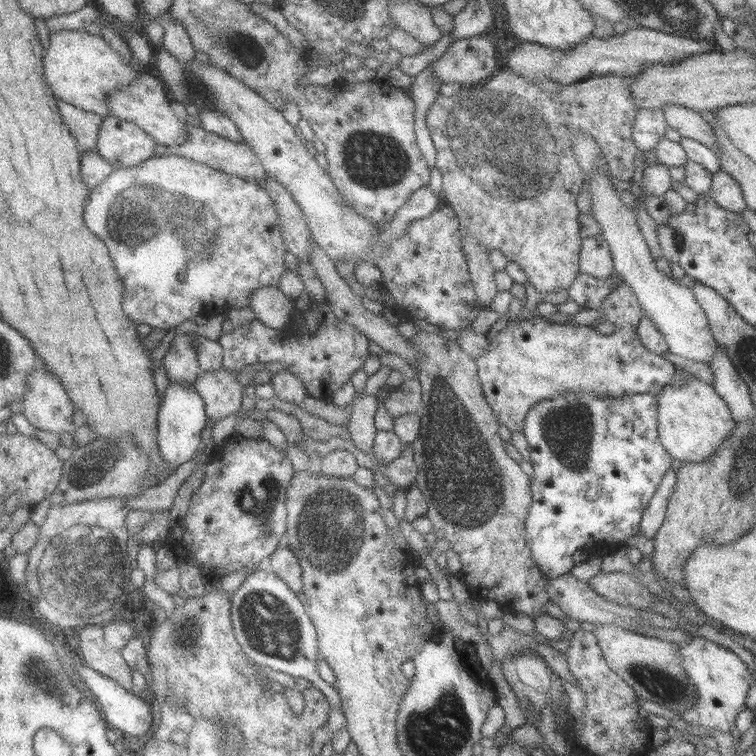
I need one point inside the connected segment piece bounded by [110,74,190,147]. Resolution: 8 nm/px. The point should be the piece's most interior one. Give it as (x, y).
(146, 101)

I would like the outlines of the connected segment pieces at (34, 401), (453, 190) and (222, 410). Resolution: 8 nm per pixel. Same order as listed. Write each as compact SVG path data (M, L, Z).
M34 369L28 377L28 391L24 395L23 405L25 410L23 413L30 419L30 422L36 428L55 432L58 435L72 433L76 436L78 426L74 424L74 412L77 411L77 406L72 400L70 392L60 378L53 373L48 373L44 369Z
M501 68L490 78L479 84L462 85L462 90L458 91L451 97L440 95L430 110L426 114L426 125L430 131L434 146L437 150L436 167L442 174L443 191L446 194L446 202L448 206L459 216L459 227L462 228L463 234L478 240L479 246L486 251L499 250L506 259L517 264L524 270L527 276L527 282L533 284L538 292L555 293L563 288L572 285L572 281L579 273L579 257L583 239L580 237L580 223L578 220L579 208L576 205L578 194L584 183L584 172L574 156L574 148L572 148L572 135L574 131L580 131L584 135L590 135L599 143L602 154L606 156L606 162L609 165L611 174L620 181L630 181L634 174L634 160L638 148L632 140L632 127L636 121L636 115L639 113L638 106L634 102L634 98L630 96L631 77L622 77L614 74L590 77L582 81L575 82L570 85L562 85L558 94L546 94L542 92L537 85L526 77L522 77L520 73Z
M230 368L203 371L196 382L196 388L207 402L209 417L224 420L243 411L247 380L241 381L241 374Z

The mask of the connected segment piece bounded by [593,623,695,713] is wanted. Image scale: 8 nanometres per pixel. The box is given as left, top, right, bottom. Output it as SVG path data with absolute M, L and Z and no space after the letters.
M608 624L596 625L593 632L608 667L616 672L640 699L655 702L677 713L689 710L695 700L692 682L680 665L680 646L673 640L658 639Z

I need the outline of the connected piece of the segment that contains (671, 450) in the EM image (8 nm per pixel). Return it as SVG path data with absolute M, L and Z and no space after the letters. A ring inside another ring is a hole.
M690 374L686 383L668 383L658 394L658 434L662 446L673 459L703 462L728 439L736 421L730 408L710 385Z

